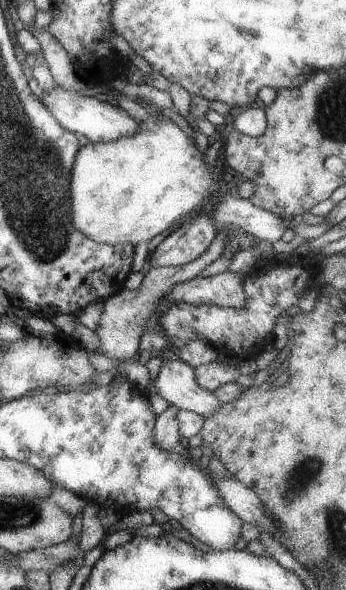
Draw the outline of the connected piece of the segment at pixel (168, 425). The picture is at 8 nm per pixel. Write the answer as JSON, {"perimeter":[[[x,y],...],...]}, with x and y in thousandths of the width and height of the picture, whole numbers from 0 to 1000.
{"perimeter":[[[491,685],[477,697],[454,703],[442,734],[448,749],[477,763],[497,768],[535,771],[543,768],[543,756],[535,753],[523,734],[517,732],[517,717],[512,700],[517,690]]]}

